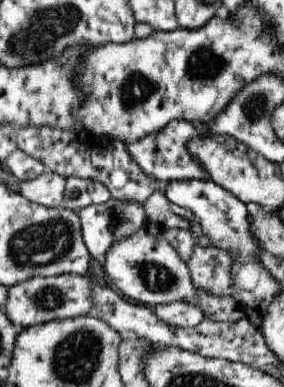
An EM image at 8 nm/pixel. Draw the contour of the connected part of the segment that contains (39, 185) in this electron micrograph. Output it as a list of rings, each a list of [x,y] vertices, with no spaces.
[[[49,170],[31,181],[20,182],[19,194],[38,205],[56,208],[63,207],[66,177]]]

